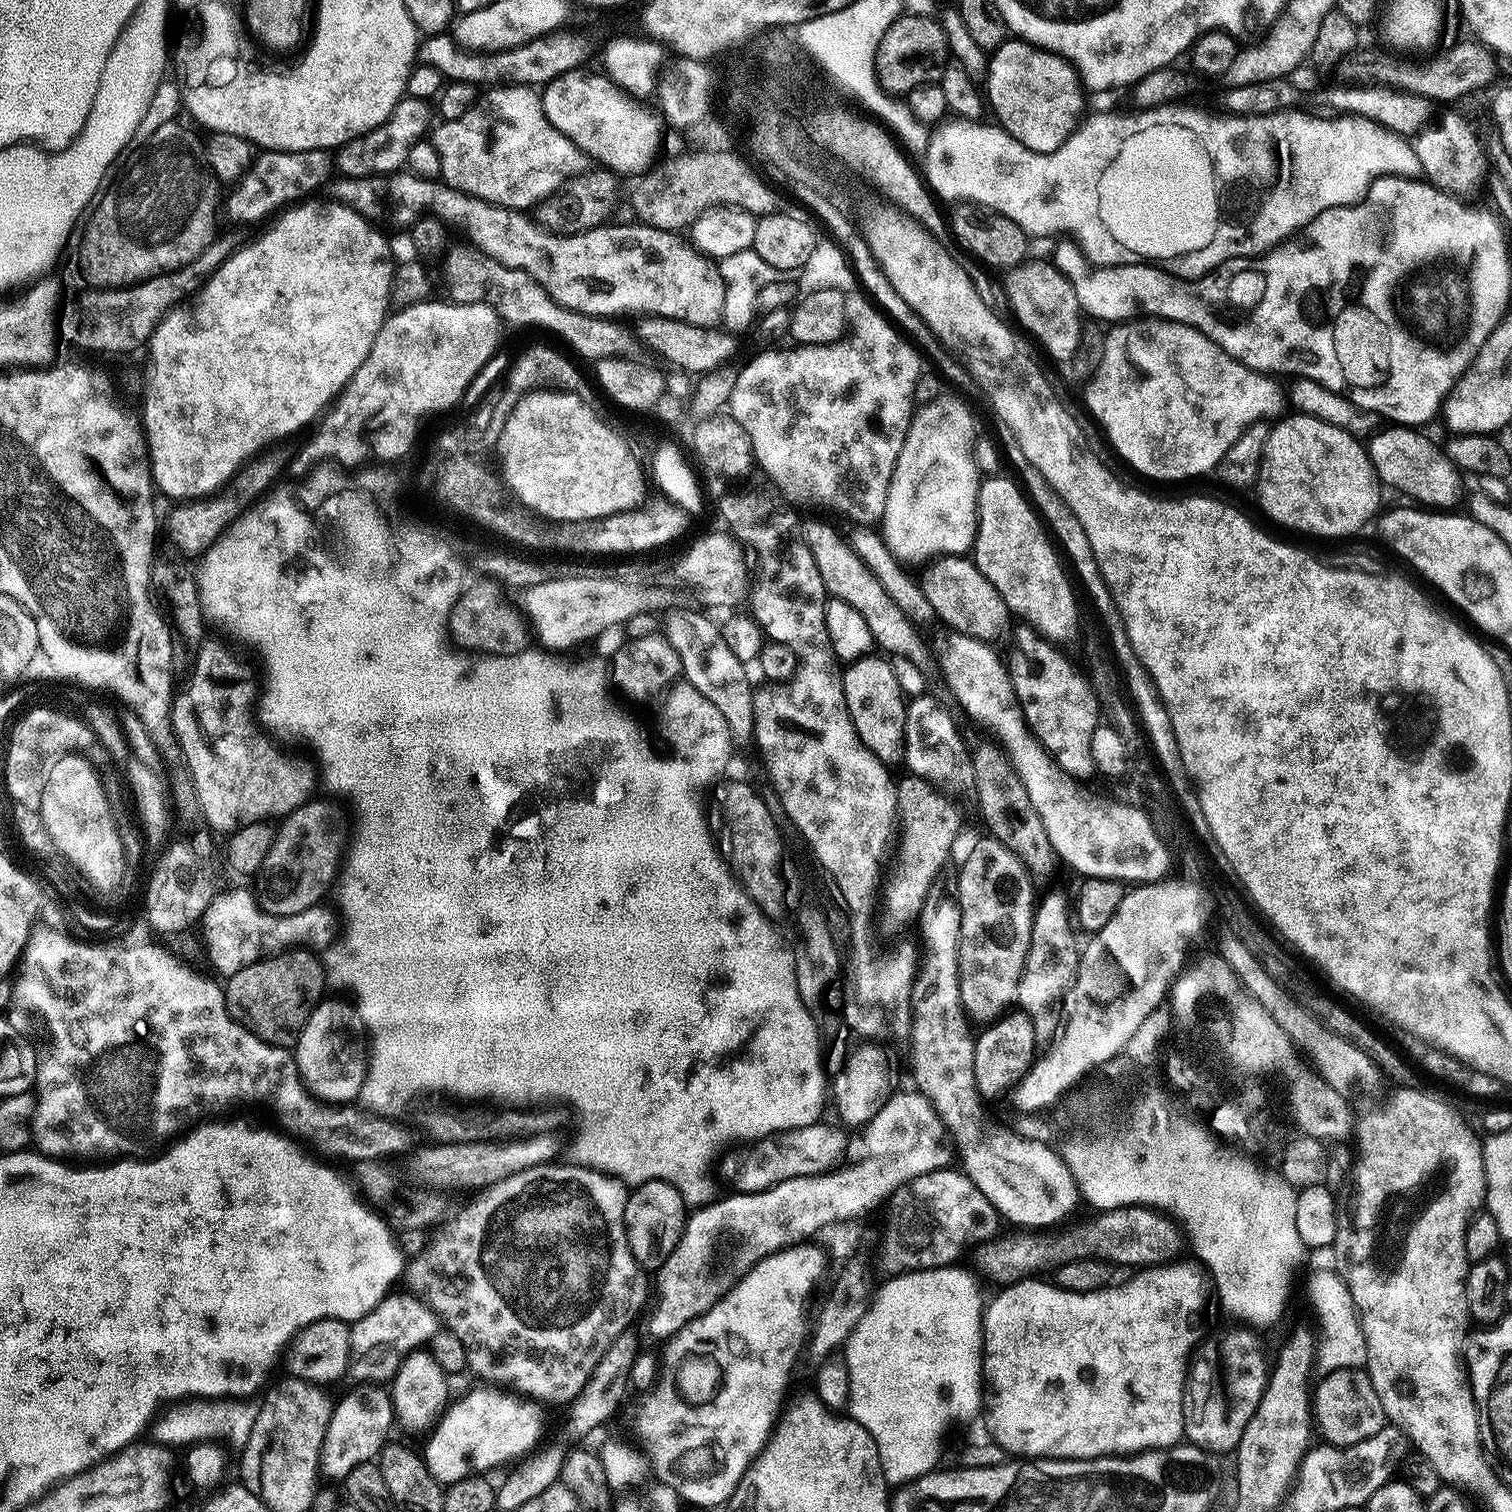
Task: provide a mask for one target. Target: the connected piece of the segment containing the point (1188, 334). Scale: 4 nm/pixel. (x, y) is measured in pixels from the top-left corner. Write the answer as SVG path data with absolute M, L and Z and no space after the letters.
M1137 318L1127 322L1117 323L1107 329L1105 338L1105 350L1102 353L1102 360L1091 373L1092 381L1088 384L1088 408L1093 421L1100 423L1102 431L1108 435L1108 440L1112 443L1112 448L1133 468L1136 472L1141 472L1144 476L1149 476L1152 480L1188 480L1191 476L1204 476L1211 473L1219 464L1221 458L1238 442L1238 438L1246 428L1258 420L1268 420L1276 418L1285 411L1286 398L1280 392L1275 382L1269 375L1263 372L1256 372L1249 368L1247 364L1238 362L1222 346L1218 346L1206 334L1202 334L1196 328L1191 328L1185 324L1179 324L1173 320L1161 320L1159 318Z

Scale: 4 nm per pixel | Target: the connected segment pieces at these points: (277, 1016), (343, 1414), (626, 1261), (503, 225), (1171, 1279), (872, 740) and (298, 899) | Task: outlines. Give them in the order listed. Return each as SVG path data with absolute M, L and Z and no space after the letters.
M295 947L238 970L223 985L228 1012L262 1042L291 1049L302 1034L302 1026L326 996L326 964L316 956L315 951Z
M360 1382L352 1387L356 1388L335 1401L330 1426L326 1426L326 1438L320 1451L323 1475L336 1482L343 1481L360 1463L375 1461L389 1443L388 1431L394 1425L392 1398L387 1387L376 1382Z
M553 1162L551 1164L539 1164L534 1166L530 1170L522 1170L518 1174L510 1174L510 1178L502 1178L502 1182L492 1184L489 1188L483 1189L482 1194L476 1201L472 1200L468 1206L452 1219L449 1219L447 1223L443 1225L435 1233L436 1237L432 1240L432 1245L429 1248L424 1248L416 1257L409 1259L406 1264L406 1281L408 1280L407 1287L411 1289L415 1295L421 1297L425 1304L440 1317L443 1327L447 1331L458 1334L459 1340L462 1342L462 1346L466 1346L466 1358L468 1359L468 1368L470 1372L473 1372L476 1376L481 1376L481 1381L487 1382L492 1386L507 1386L509 1389L515 1390L517 1393L523 1394L525 1397L533 1398L538 1402L545 1402L546 1400L550 1404L562 1404L565 1405L567 1402L571 1402L579 1395L580 1391L587 1384L587 1380L591 1376L591 1372L596 1366L598 1366L599 1360L604 1354L606 1354L607 1348L614 1342L620 1335L627 1333L630 1326L628 1323L635 1318L640 1312L640 1307L643 1306L644 1302L649 1301L650 1298L650 1280L646 1277L645 1269L640 1267L640 1263L634 1258L634 1254L630 1250L628 1245L628 1239L626 1238L626 1226L624 1225L624 1211L626 1210L626 1202L628 1201L629 1189L626 1187L624 1181L616 1179L614 1176L606 1176L603 1172L595 1172L592 1168L581 1168L575 1163L569 1162L569 1164L560 1164L561 1162Z
M408 172L392 174L387 179L382 176L368 176L362 180L340 178L337 181L336 185L331 185L331 195L340 203L350 205L367 220L380 222L388 212L389 200L398 211L405 212L411 218L419 217L423 213L420 211L425 208L428 211L425 213L431 214L445 225L457 224L468 234L466 238L471 245L508 267L532 275L554 302L572 311L607 318L620 318L623 312L648 312L649 317L665 316L703 328L715 328L724 319L724 279L719 267L709 257L697 252L685 239L679 240L681 237L677 233L664 232L661 228L651 228L650 225L639 222L609 222L573 236L562 236L558 232L549 232L527 211L488 204L439 181L423 180Z
M1168 1264L1165 1266L1149 1266L1143 1270L1137 1271L1133 1280L1122 1285L1121 1288L1112 1288L1110 1290L1095 1290L1092 1292L1068 1292L1066 1289L1060 1289L1053 1283L1032 1282L1030 1278L1015 1281L1007 1286L999 1289L1000 1293L987 1301L986 1307L983 1309L983 1383L986 1385L986 1407L983 1409L984 1424L988 1427L991 1443L1002 1446L1005 1453L1014 1455L1016 1458L1051 1458L1054 1460L1093 1460L1096 1456L1115 1456L1117 1454L1131 1454L1133 1452L1146 1452L1149 1448L1171 1448L1173 1444L1181 1443L1184 1436L1184 1415L1182 1414L1182 1402L1184 1401L1184 1381L1186 1379L1186 1371L1193 1355L1194 1349L1197 1347L1196 1332L1192 1329L1192 1315L1199 1310L1204 1304L1204 1292L1200 1287L1203 1286L1204 1280L1206 1284L1206 1276L1199 1267L1178 1266L1179 1264Z
M864 655L843 669L846 706L850 710L854 730L858 730L858 738L862 738L870 754L874 754L874 758L883 764L895 766L904 759L904 727L908 705L904 692L898 686L898 678L894 678L891 663L883 655L874 655Z
M313 798L285 817L282 824L263 865L262 876L268 881L260 901L270 914L302 914L302 910L317 907L323 901L320 899L331 890L332 883L333 888L337 883L342 868L340 851L343 848L345 851L350 844L348 816L338 805Z

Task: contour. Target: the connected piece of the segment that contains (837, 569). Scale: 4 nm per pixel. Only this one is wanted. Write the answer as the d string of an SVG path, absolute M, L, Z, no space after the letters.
M805 519L801 523L800 533L804 535L810 554L814 554L814 563L818 565L818 574L822 574L824 589L828 591L829 597L849 603L854 610L858 610L858 613L862 614L863 621L870 628L873 641L879 646L881 644L885 648L883 651L889 657L905 656L915 664L927 665L928 656L930 660L929 648L927 650L920 641L919 634L911 628L913 625L908 616L896 605L894 598L886 594L882 582L878 582L878 578L870 574L862 558L854 554L851 544L846 542L845 537L839 536L830 525L823 524L820 520Z

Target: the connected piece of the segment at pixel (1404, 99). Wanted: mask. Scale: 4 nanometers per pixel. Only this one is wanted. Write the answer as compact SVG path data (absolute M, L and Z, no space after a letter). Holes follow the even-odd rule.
M1334 84L1332 88L1320 88L1309 97L1309 115L1323 120L1331 119L1332 113L1360 116L1378 122L1389 132L1396 132L1408 138L1415 135L1429 121L1431 117L1431 101L1424 96L1410 95L1396 89L1383 86L1343 86ZM1334 110L1333 112L1331 112Z

